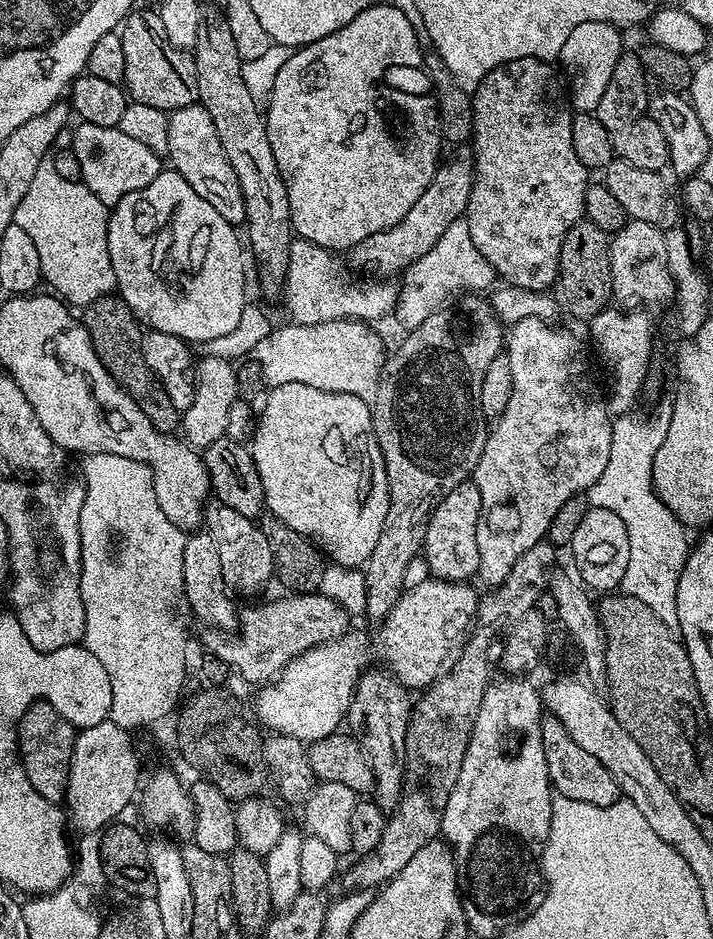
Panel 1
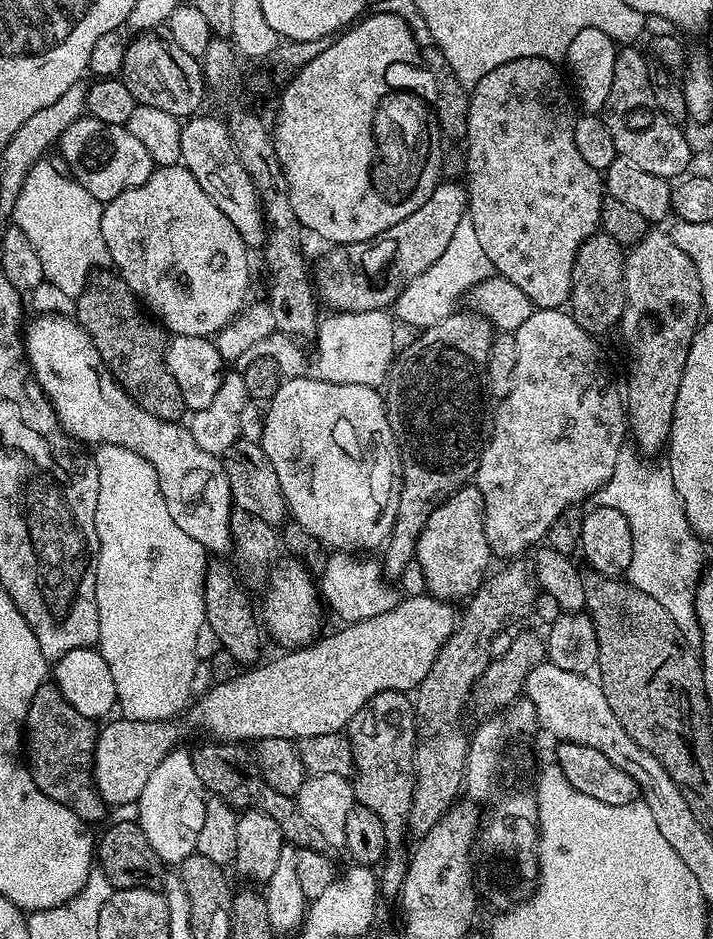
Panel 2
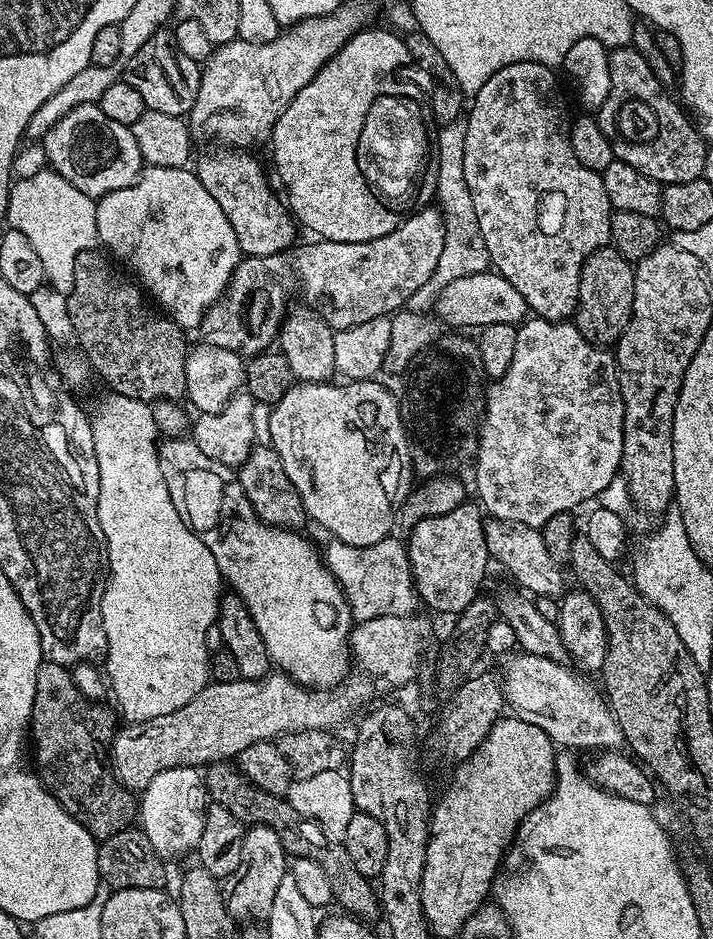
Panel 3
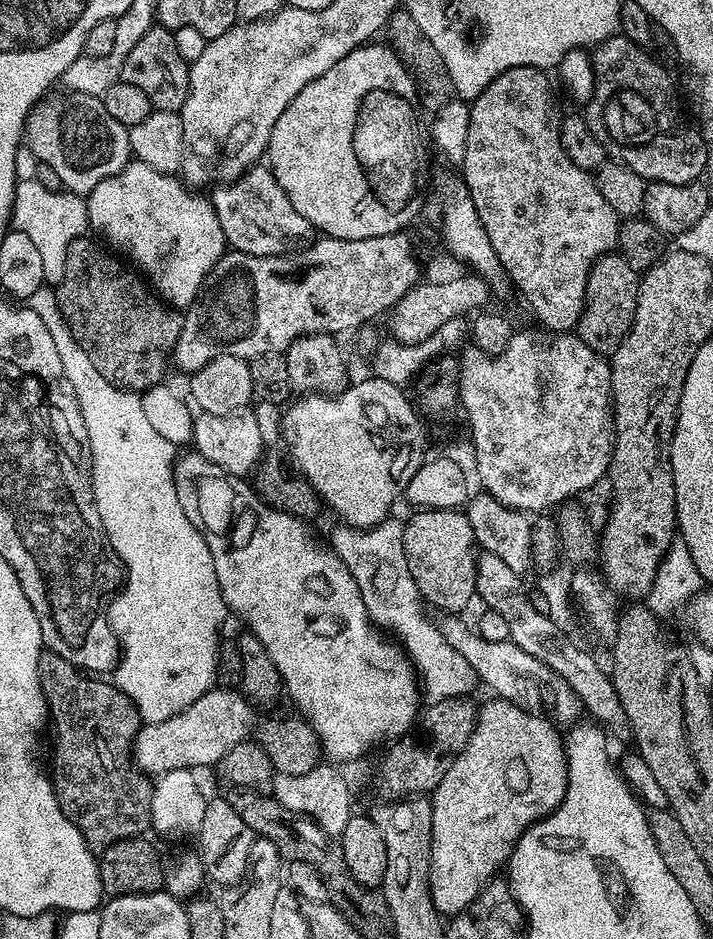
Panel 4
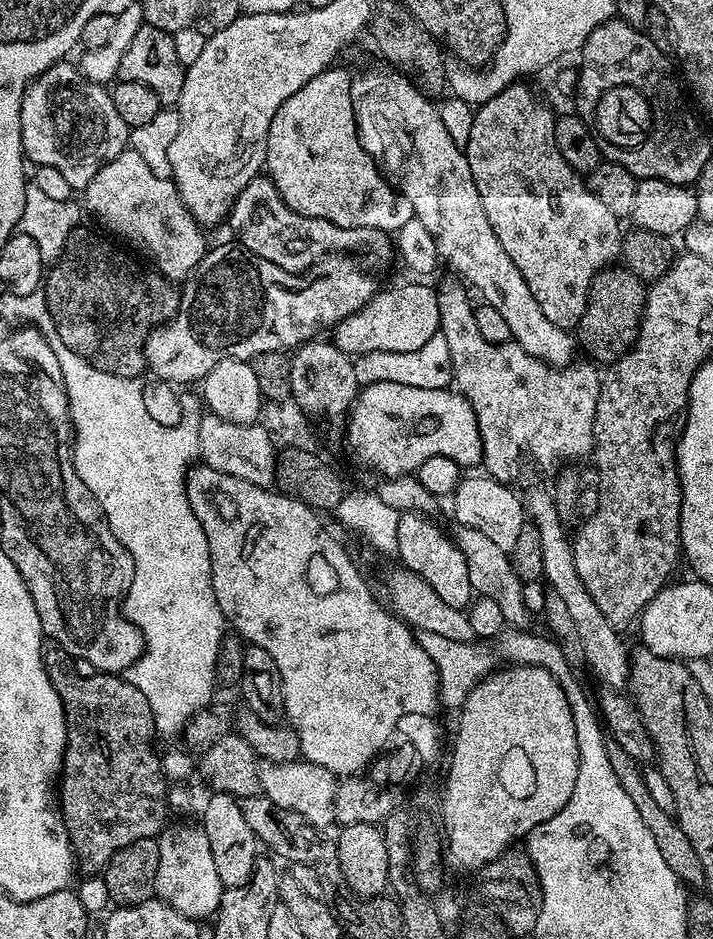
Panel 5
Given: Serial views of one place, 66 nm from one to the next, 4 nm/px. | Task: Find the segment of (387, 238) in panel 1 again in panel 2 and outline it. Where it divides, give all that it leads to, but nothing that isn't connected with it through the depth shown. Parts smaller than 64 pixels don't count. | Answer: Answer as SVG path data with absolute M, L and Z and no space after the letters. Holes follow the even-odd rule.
M463 183L440 184L411 211L372 240L329 247L329 252L316 264L316 276L314 272L319 299L321 296L337 313L378 311L395 305L403 288L442 258L458 222L466 219L467 187Z

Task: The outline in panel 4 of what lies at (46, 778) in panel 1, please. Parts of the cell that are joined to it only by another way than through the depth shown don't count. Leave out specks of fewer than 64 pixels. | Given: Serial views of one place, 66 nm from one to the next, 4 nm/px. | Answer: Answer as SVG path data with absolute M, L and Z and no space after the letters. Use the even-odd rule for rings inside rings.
M44 650L41 651L40 657L38 658L38 678L40 679L40 688L44 691L44 702L48 706L48 715L51 720L50 724L50 732L52 728L52 768L50 767L50 779L52 782L52 787L56 790L56 797L58 798L58 802L62 806L62 814L66 814L66 818L70 818L70 822L74 822L74 826L78 826L78 830L82 834L82 838L86 843L88 843L88 847L93 850L103 850L109 848L114 842L118 842L119 840L125 840L126 838L130 838L131 836L144 836L145 832L151 827L151 802L153 796L153 781L145 775L145 773L141 772L139 768L135 767L133 761L130 759L132 756L132 742L136 739L136 732L139 730L140 725L142 723L140 719L140 711L136 709L134 706L134 702L130 699L126 693L124 693L120 688L117 688L115 683L109 682L108 684L106 681L107 679L104 678L93 678L91 675L85 674L79 667L76 668L74 665L71 664L70 661L67 660L66 657L60 653L60 650Z

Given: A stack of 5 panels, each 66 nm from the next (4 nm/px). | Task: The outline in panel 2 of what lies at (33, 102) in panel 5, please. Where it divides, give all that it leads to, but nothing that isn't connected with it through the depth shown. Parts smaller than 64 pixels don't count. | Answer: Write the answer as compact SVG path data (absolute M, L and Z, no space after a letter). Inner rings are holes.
M87 114L66 126L58 141L59 148L60 156L64 159L63 167L72 179L77 180L95 200L101 202L118 198L118 194L134 190L134 186L142 186L142 182L146 182L146 178L150 178L154 171L150 153L142 147L138 138L134 138L134 134L130 134L127 126L98 122Z

